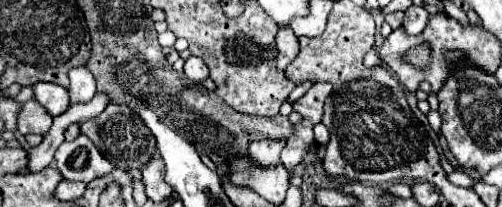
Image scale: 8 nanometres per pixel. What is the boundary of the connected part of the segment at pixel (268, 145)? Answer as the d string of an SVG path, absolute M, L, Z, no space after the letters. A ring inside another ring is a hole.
M260 138L254 140L248 148L250 160L260 164L262 168L270 168L270 164L282 164L280 162L280 152L284 148L282 140L272 140L272 138Z

